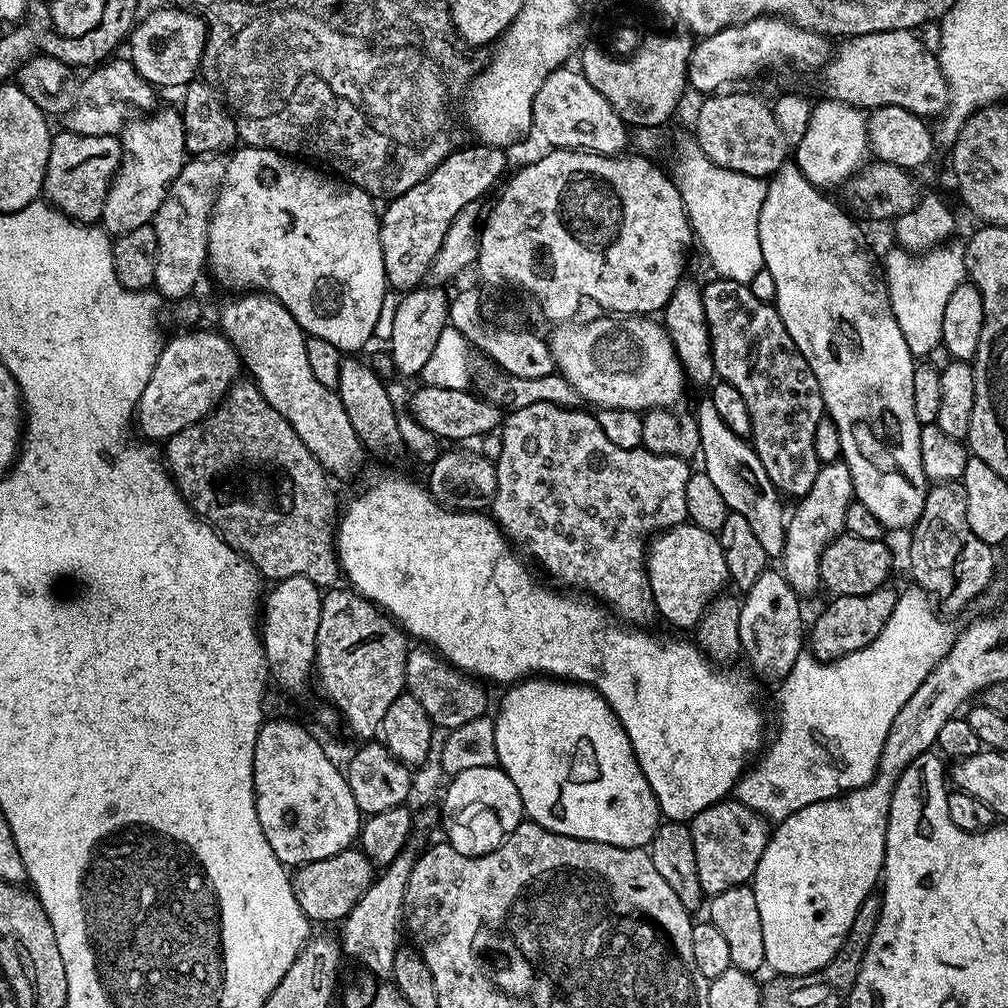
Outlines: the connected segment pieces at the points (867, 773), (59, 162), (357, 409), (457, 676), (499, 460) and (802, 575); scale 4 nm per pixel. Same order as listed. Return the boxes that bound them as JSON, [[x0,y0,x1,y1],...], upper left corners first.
[[734,587,954,822],[43,131,120,224],[337,354,401,452],[404,646,489,729],[490,402,693,621],[780,462,852,598]]

